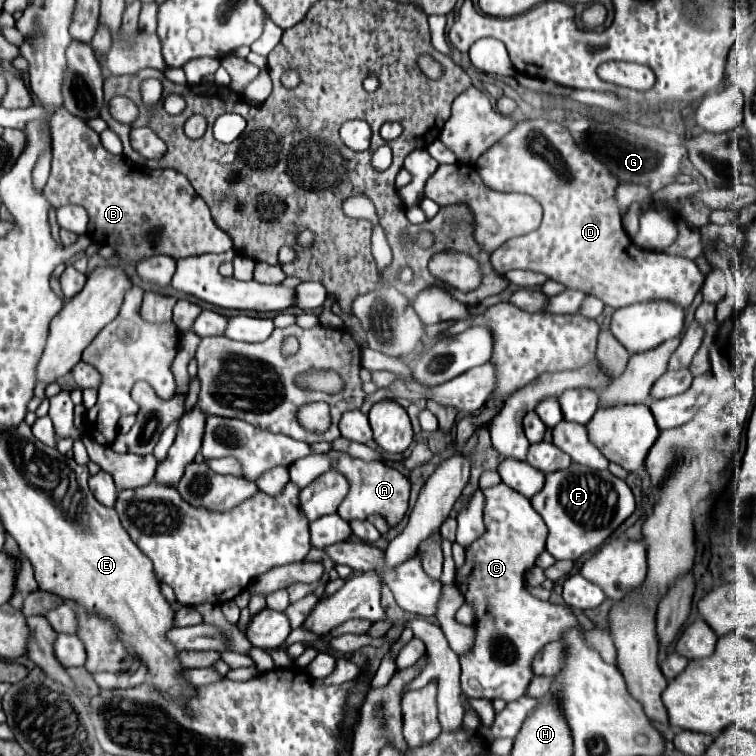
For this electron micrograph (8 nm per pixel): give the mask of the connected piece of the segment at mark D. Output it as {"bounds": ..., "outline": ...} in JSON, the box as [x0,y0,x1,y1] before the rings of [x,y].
{"bounds":[476,119,704,309],"outline":[[[548,119],[518,123],[502,141],[492,145],[476,161],[476,167],[482,181],[490,189],[532,195],[544,209],[542,225],[536,231],[512,239],[512,247],[500,247],[498,251],[492,251],[490,263],[496,273],[504,275],[510,269],[528,269],[544,273],[570,289],[580,289],[588,295],[602,299],[604,305],[610,305],[612,309],[646,301],[674,301],[676,305],[682,305],[686,309],[694,301],[694,295],[700,291],[704,275],[698,271],[694,261],[672,257],[666,253],[644,251],[632,245],[630,237],[622,229],[620,211],[614,197],[618,179],[612,177],[606,165],[602,165],[602,161],[598,161],[592,153],[580,149],[562,123]]]}

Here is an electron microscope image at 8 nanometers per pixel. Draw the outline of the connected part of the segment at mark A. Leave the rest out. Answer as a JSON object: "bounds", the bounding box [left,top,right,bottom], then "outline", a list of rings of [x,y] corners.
{"bounds":[330,451,410,527],"outline":[[[332,451],[330,455],[334,459],[332,467],[338,469],[340,473],[344,473],[350,481],[350,493],[338,507],[338,515],[342,515],[342,519],[346,519],[346,521],[352,521],[352,519],[366,519],[368,515],[378,513],[378,515],[386,517],[386,521],[390,521],[390,527],[396,527],[408,509],[408,495],[410,495],[408,479],[398,469],[388,467],[380,461],[366,463],[362,459],[352,459],[350,455],[336,453],[336,451]]]}

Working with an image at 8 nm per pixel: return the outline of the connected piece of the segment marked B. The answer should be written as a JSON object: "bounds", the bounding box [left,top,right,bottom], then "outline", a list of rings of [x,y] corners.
{"bounds":[44,107,232,263],"outline":[[[64,107],[54,113],[52,121],[52,171],[44,187],[44,197],[50,205],[80,205],[90,215],[88,237],[100,245],[112,245],[118,249],[118,257],[130,263],[138,263],[152,255],[170,255],[174,259],[204,255],[204,253],[224,253],[232,249],[232,239],[212,221],[210,209],[204,199],[194,191],[190,181],[174,169],[148,169],[130,163],[124,155],[108,153],[96,131],[92,131],[82,119],[70,115]]]}

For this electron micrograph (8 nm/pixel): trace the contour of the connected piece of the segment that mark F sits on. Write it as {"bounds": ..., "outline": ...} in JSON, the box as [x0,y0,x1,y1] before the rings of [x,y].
{"bounds":[530,463,636,561],"outline":[[[578,463],[546,475],[544,489],[536,493],[530,503],[550,529],[546,551],[550,551],[556,559],[570,561],[596,551],[634,513],[636,507],[634,495],[622,479],[614,477],[608,469],[596,471]]]}

